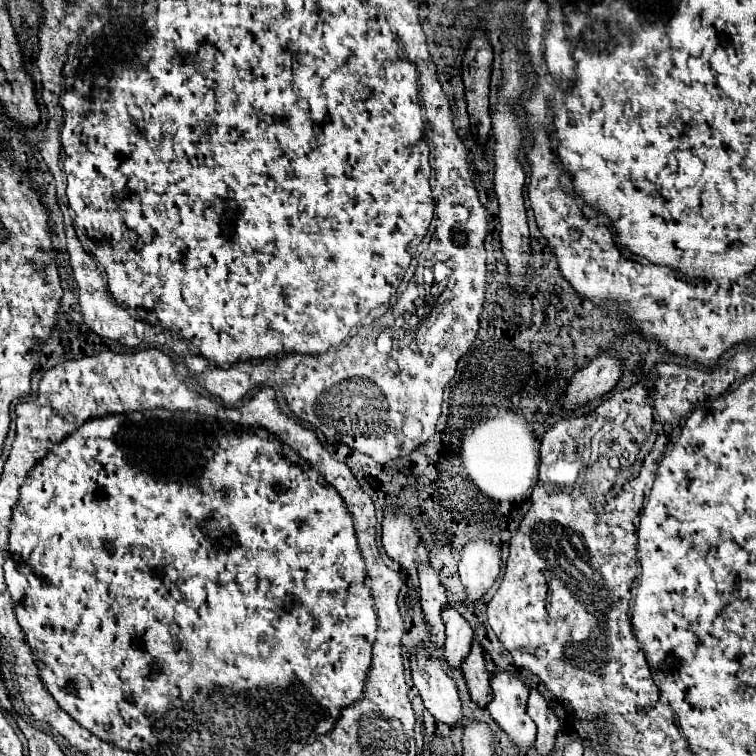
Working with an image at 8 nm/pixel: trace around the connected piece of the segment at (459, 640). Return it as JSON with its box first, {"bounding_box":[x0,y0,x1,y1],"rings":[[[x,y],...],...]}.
{"bounding_box":[442,607,474,669],"rings":[[[446,607],[442,611],[442,619],[446,625],[446,643],[444,643],[444,661],[450,669],[460,669],[462,661],[470,653],[474,633],[468,625],[468,621],[454,609]]]}

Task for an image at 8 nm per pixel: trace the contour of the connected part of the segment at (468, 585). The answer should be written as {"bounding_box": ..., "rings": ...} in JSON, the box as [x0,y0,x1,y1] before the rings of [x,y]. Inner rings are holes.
{"bounding_box":[458,539,500,601],"rings":[[[472,539],[464,551],[458,565],[460,583],[466,591],[466,601],[480,601],[488,589],[494,585],[500,573],[500,547],[482,539]]]}

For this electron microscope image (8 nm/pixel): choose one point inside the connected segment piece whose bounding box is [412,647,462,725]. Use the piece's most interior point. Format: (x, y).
(439, 693)

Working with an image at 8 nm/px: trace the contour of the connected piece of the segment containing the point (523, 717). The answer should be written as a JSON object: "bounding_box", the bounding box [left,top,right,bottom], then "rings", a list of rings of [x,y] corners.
{"bounding_box":[488,671,536,755],"rings":[[[502,671],[494,673],[490,685],[494,699],[488,703],[488,711],[492,719],[518,747],[518,751],[526,755],[536,739],[536,725],[526,713],[530,691],[526,691],[526,685],[518,677]]]}

